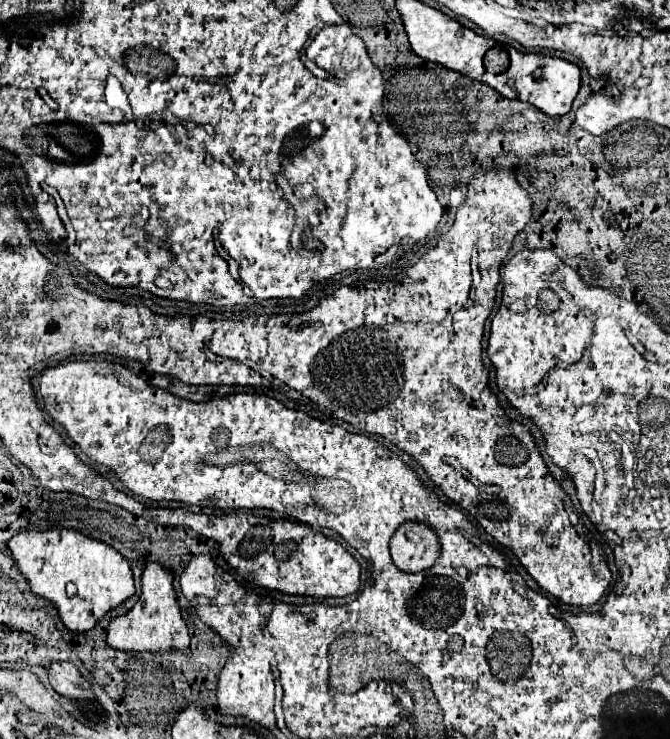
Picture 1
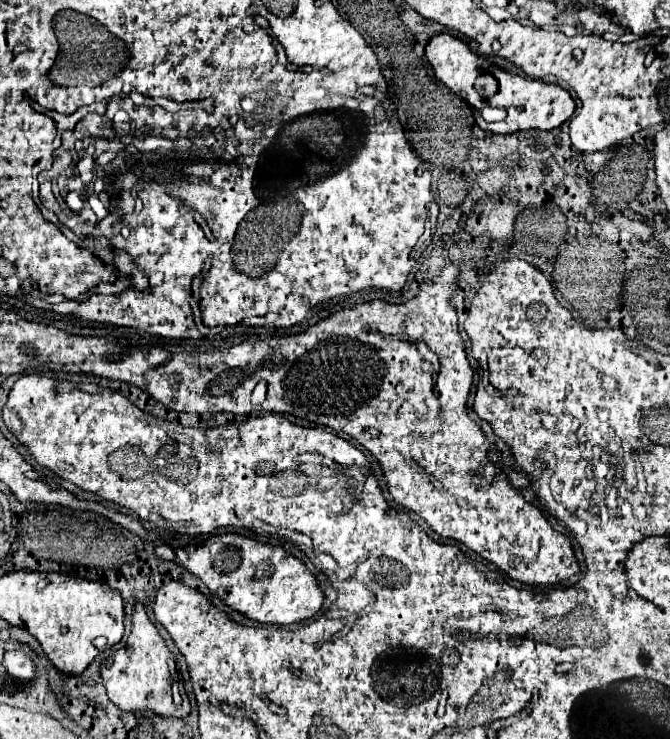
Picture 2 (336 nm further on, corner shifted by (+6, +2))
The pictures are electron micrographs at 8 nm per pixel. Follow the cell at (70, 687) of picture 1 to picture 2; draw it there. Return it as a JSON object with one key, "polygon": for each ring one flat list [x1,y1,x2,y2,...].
{"polygon":[[18,649,18,651,8,651,8,653,4,655,2,665,4,665,6,671,8,671,12,677,16,677,16,679,28,681,28,679,34,679,34,677,38,675,38,669,36,669,34,661,32,661,24,651,20,651,20,649]]}

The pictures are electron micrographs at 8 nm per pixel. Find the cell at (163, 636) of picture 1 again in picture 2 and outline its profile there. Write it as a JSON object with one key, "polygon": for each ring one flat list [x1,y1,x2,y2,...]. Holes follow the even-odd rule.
{"polygon":[[142,603,134,605,134,625,132,625,132,633,122,647,116,649,110,657,108,663,106,661,100,665,100,675,104,681,104,687,108,691,108,697,114,705,118,705,124,711,154,711,166,717,186,717,190,713,190,701,184,689,184,677,180,673,176,673,178,677,172,677,170,671,170,661,172,661,172,653,166,647,162,635,158,633,156,625,148,619,146,609],[172,683,178,683,180,687,180,695,182,695,182,703,176,705,172,699]]}

